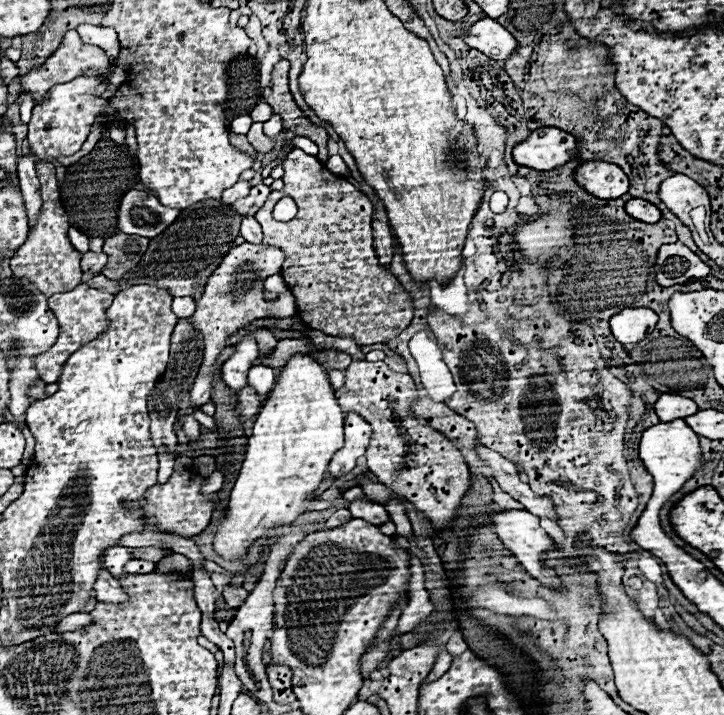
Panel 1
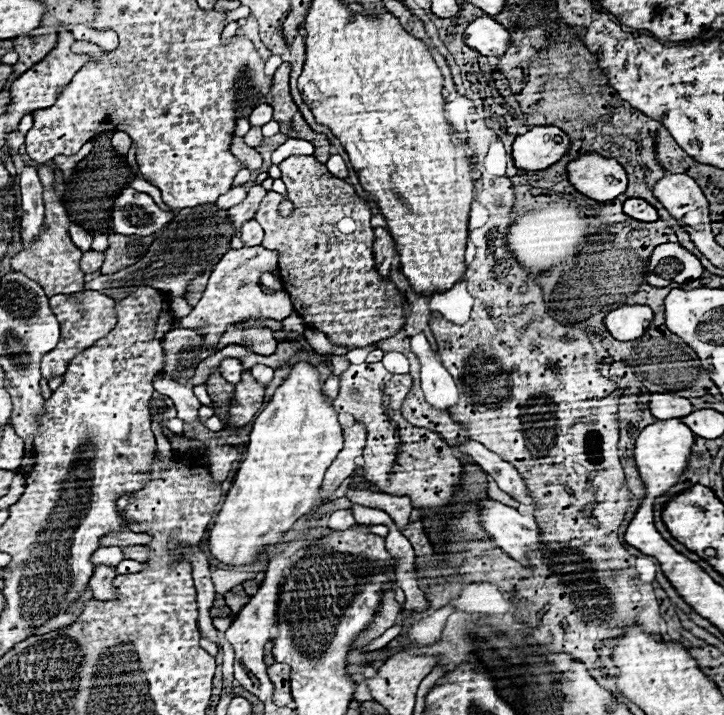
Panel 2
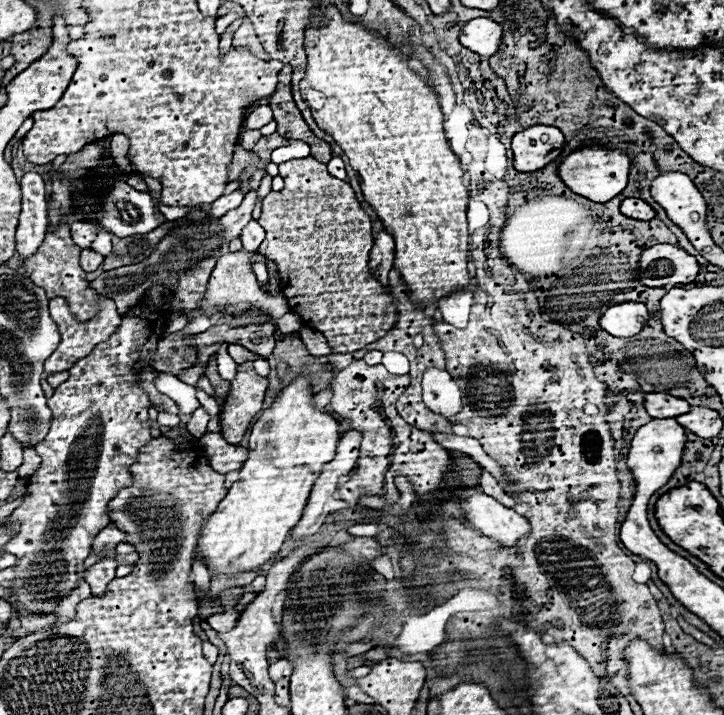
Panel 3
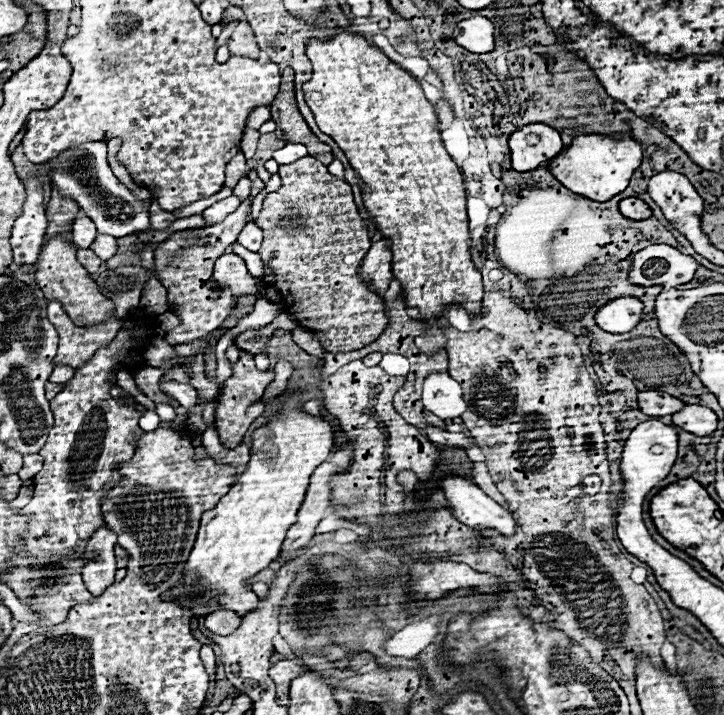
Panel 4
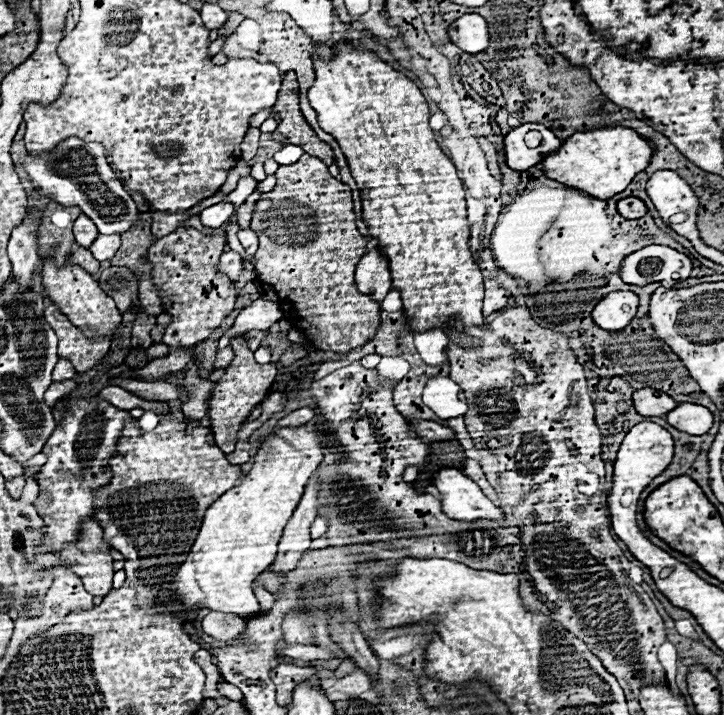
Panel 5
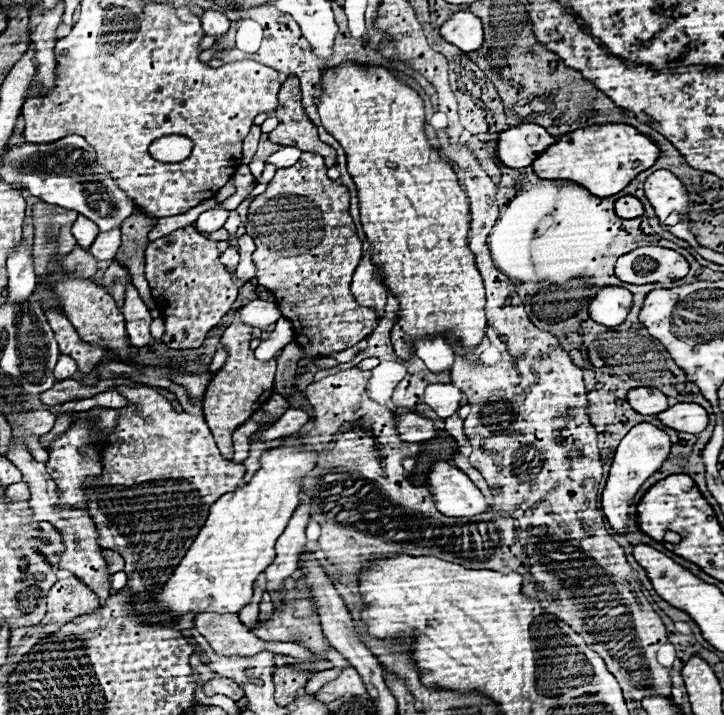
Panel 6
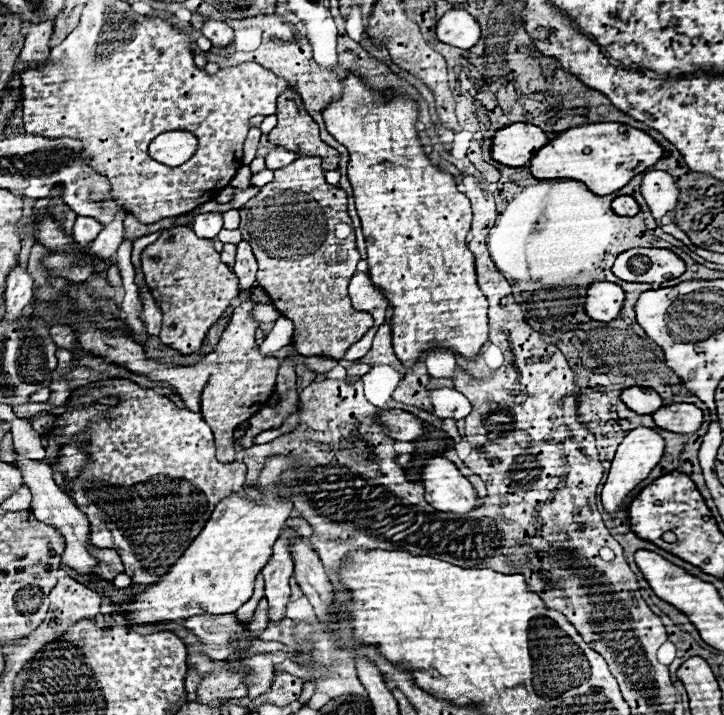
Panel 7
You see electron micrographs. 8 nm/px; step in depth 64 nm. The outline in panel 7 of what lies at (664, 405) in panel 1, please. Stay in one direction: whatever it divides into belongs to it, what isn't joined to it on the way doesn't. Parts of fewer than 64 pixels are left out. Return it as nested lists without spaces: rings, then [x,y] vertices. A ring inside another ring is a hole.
[[[642,386],[626,388],[620,398],[636,414],[654,414],[658,408],[664,406],[664,400],[660,398],[660,394],[656,390],[642,388]]]

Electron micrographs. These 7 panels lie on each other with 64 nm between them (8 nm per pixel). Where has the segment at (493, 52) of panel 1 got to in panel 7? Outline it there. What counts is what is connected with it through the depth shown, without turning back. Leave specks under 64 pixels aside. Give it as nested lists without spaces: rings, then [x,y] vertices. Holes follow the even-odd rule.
[[[450,10],[440,18],[436,34],[444,44],[470,50],[480,40],[480,24],[466,10]]]

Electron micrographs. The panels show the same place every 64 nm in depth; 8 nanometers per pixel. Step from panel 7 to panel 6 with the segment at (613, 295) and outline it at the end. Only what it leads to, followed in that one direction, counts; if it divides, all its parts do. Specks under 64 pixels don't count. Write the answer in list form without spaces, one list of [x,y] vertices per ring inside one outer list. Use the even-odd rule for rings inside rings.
[[[606,286],[590,302],[590,318],[606,328],[620,326],[632,310],[634,296],[624,288]]]

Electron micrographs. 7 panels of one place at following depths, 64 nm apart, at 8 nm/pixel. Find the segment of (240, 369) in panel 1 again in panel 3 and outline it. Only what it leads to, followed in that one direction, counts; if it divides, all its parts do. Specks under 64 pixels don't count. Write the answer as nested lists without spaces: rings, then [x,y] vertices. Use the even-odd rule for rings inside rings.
[[[227,344],[221,345],[220,349],[216,353],[216,360],[221,378],[231,381],[236,376],[238,364],[235,364],[227,353],[227,346]]]

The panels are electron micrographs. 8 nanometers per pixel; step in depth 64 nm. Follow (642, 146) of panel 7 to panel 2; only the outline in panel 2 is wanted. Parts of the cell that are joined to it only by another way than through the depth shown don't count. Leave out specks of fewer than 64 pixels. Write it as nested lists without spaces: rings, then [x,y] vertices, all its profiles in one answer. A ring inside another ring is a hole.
[[[586,154],[568,164],[568,180],[572,186],[598,202],[608,202],[626,192],[628,180],[624,168],[616,160]]]

